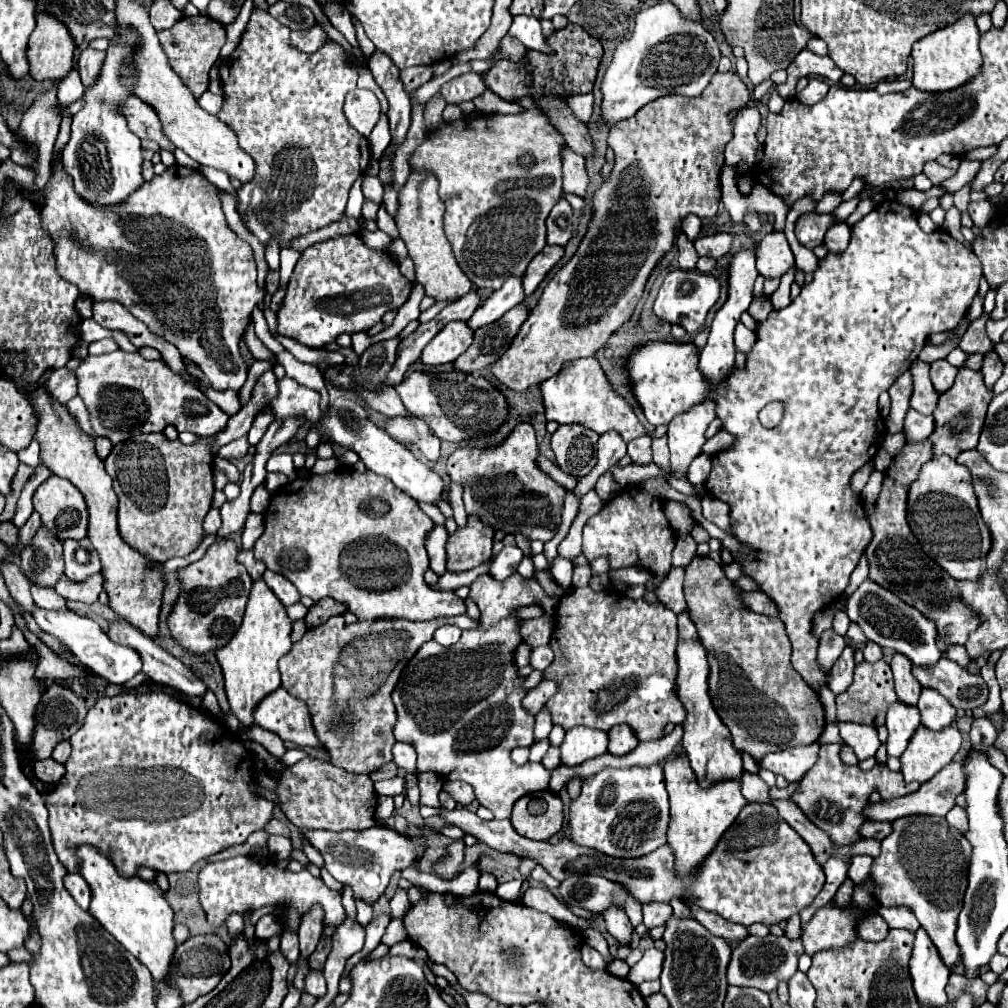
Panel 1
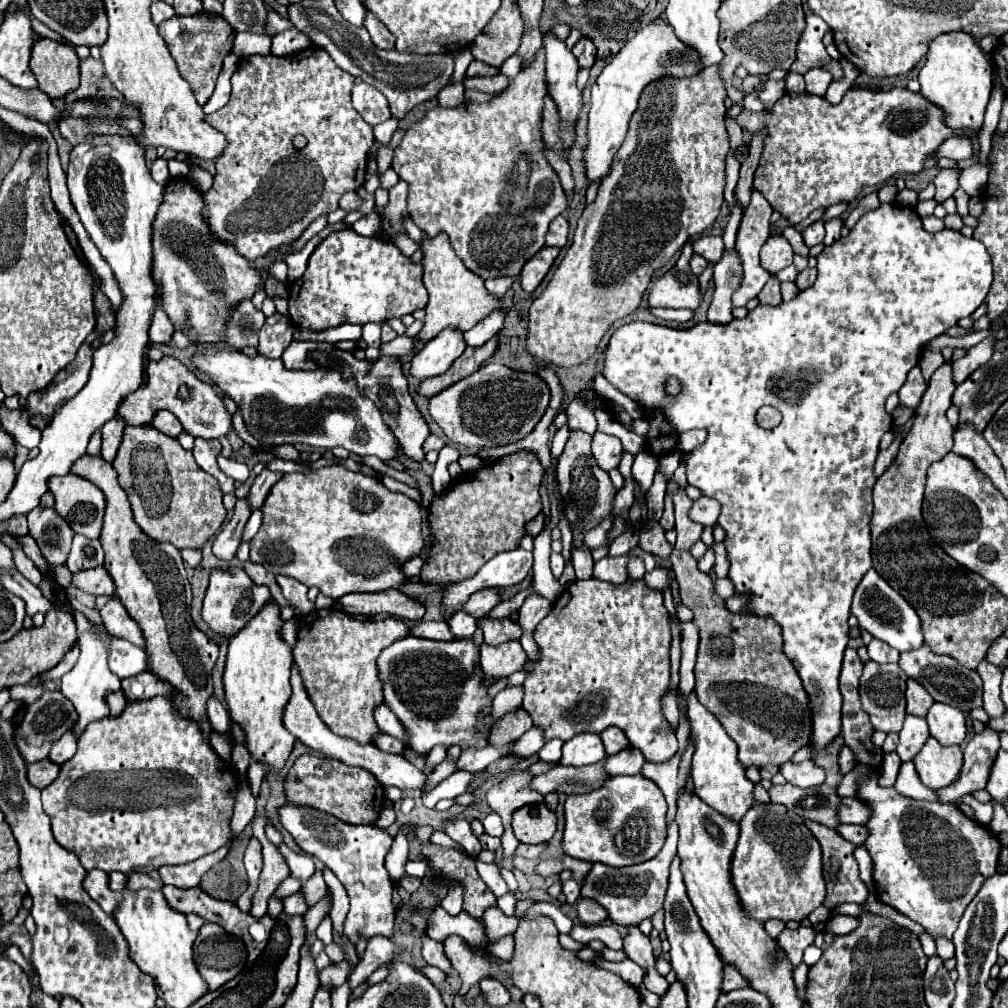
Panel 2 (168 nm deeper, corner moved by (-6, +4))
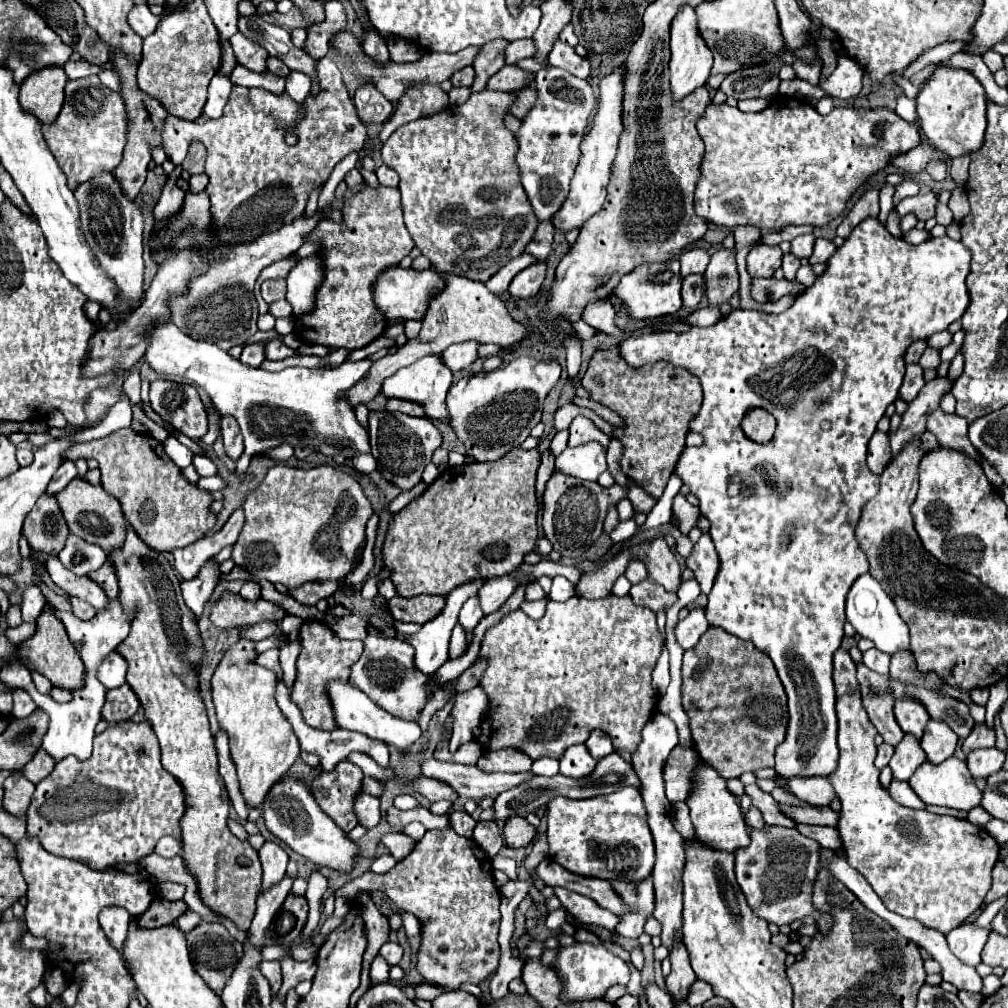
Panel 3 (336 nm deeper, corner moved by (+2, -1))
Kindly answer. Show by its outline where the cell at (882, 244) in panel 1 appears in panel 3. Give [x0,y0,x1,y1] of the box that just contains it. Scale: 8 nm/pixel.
[617,217,971,779]

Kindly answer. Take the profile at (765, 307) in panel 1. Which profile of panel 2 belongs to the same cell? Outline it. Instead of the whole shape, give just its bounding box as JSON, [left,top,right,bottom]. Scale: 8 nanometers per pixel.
[759,276,781,306]

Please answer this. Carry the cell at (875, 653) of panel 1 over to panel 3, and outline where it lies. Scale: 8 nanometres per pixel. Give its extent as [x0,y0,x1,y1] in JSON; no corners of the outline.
[863,647,891,675]

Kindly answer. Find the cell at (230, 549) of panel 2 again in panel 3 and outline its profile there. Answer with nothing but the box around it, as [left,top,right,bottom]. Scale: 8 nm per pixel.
[181,559,221,617]

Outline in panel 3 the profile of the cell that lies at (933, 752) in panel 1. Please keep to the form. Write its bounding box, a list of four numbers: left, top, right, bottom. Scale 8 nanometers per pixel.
[909,757,983,811]

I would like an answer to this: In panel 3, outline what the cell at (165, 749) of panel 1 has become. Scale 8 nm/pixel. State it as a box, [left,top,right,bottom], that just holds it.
[27,721,185,871]

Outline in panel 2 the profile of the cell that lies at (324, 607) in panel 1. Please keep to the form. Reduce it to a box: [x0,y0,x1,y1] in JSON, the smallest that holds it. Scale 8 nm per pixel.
[337,590,425,620]

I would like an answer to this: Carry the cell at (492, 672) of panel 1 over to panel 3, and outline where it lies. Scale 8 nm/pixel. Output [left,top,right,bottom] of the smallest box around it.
[351,635,441,721]

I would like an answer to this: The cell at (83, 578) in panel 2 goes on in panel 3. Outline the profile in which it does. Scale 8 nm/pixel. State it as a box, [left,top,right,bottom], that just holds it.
[87,563,119,599]

